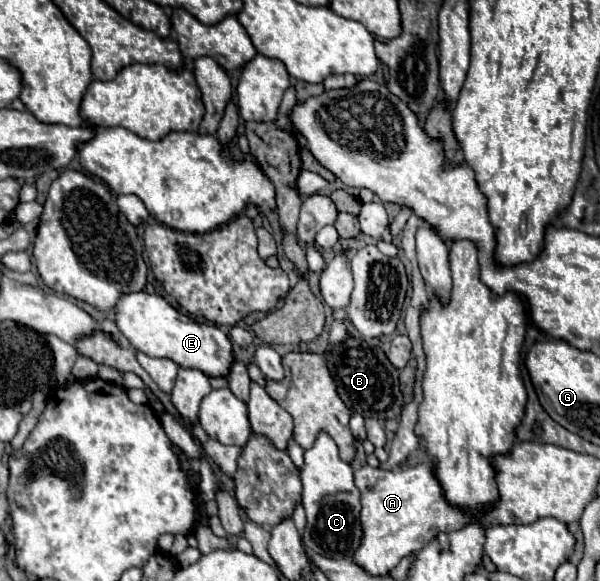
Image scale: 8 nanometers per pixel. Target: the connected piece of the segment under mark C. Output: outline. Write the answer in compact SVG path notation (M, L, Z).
M320 433L314 447L304 451L304 467L300 469L300 477L304 483L302 505L308 517L304 531L306 549L332 559L352 559L362 539L362 525L358 519L360 491L354 487L352 467L340 461L338 447L326 433Z

